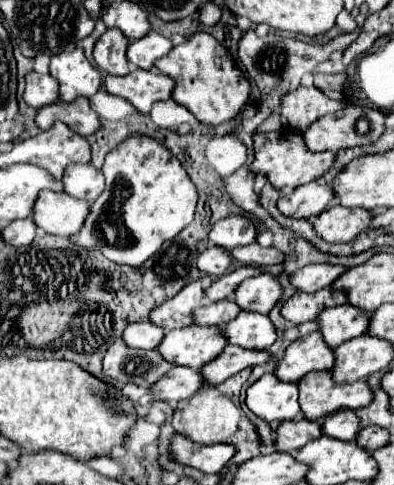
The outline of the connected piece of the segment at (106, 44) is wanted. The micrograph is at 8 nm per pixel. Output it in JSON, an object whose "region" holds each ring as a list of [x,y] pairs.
{"region":[[[106,29],[94,45],[94,61],[98,69],[110,75],[128,75],[128,59],[126,59],[128,39],[120,29]]]}

